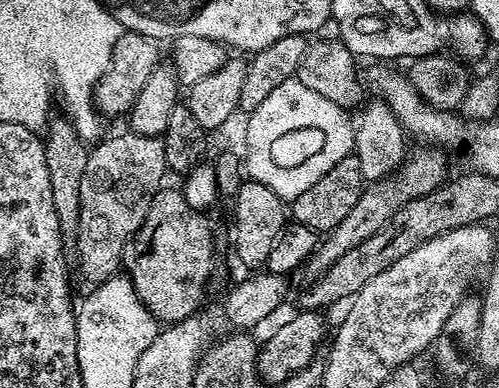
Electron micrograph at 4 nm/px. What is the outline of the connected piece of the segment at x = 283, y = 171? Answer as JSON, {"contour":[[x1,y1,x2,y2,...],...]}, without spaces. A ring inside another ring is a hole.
{"contour":[[295,78,283,82,280,86,275,86,275,90,271,90,271,94,267,94,264,102,254,112,248,113,247,116,249,125,245,128,243,168,247,173,248,179,275,190,275,194,280,200,292,202,296,196,303,194,303,190,308,190,311,186,315,186,315,182,319,182,319,178,323,178,323,174,327,174,327,170,331,170,331,166,335,166,335,162,339,162,353,152,353,130,355,124,351,116,349,120,349,116,350,113,346,109,335,106,335,102,322,98,320,94,315,94,315,90,307,90,307,86,303,86,303,82,299,82],[293,132,315,132,315,142,317,142,317,138,323,140,323,146,313,154,315,166,303,164,303,168,299,168,299,170,293,170,293,166,289,170,289,168,281,168,281,164,277,164,277,166,273,164,273,156,271,154,273,154,273,146,277,146,277,142,273,142,273,140,283,138,283,148,293,148,293,146,285,146,285,144,293,144]]}

